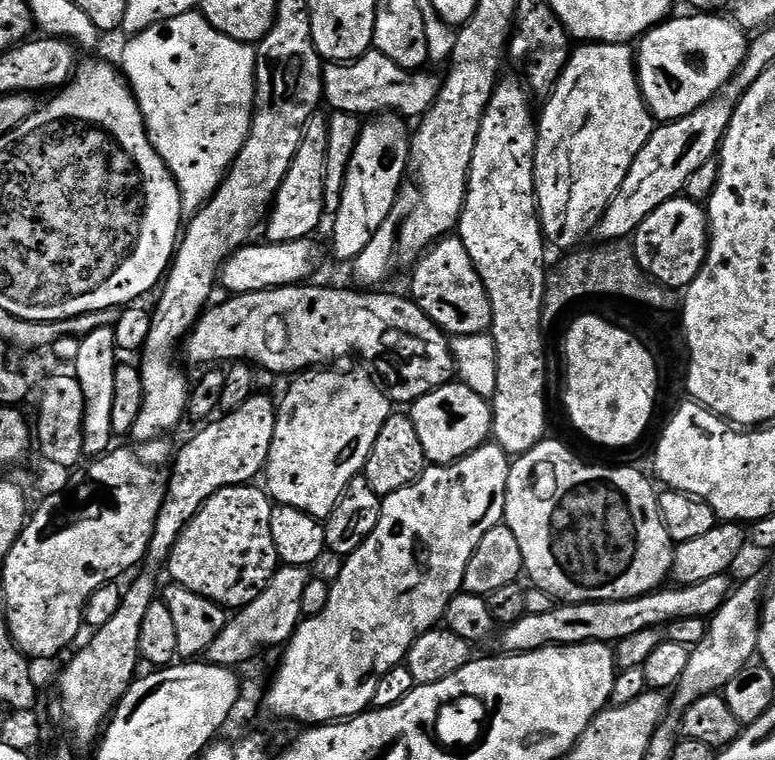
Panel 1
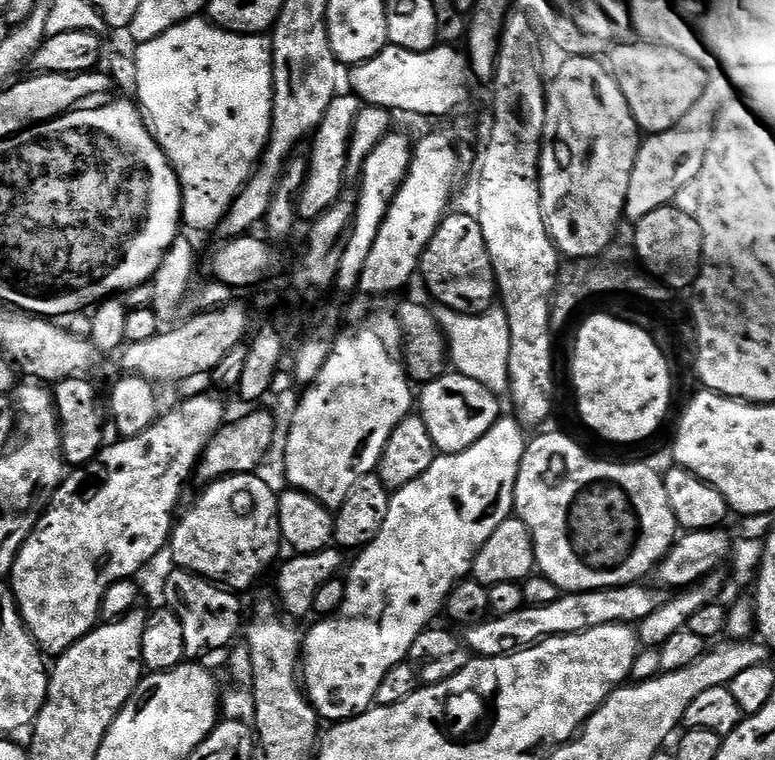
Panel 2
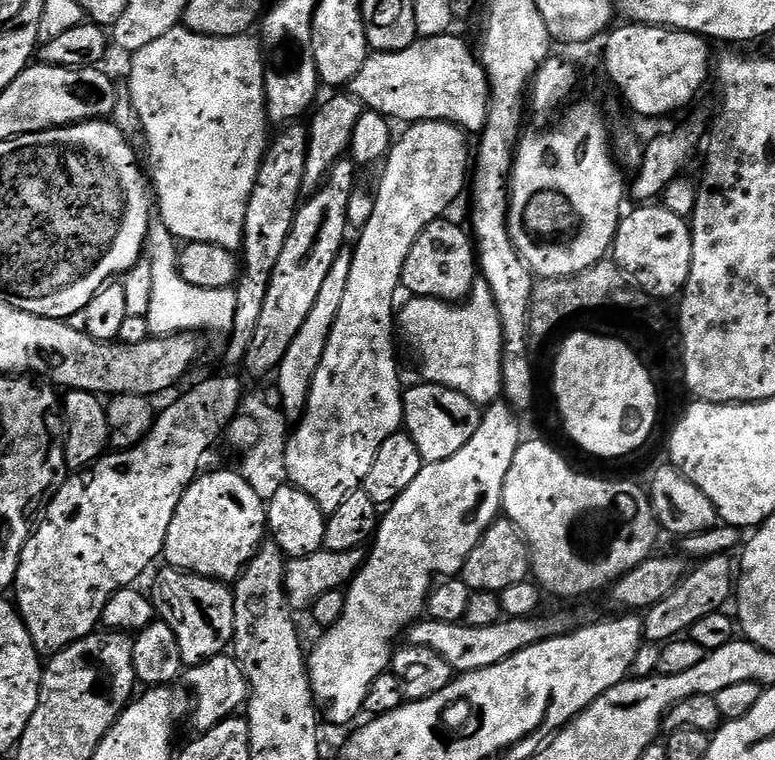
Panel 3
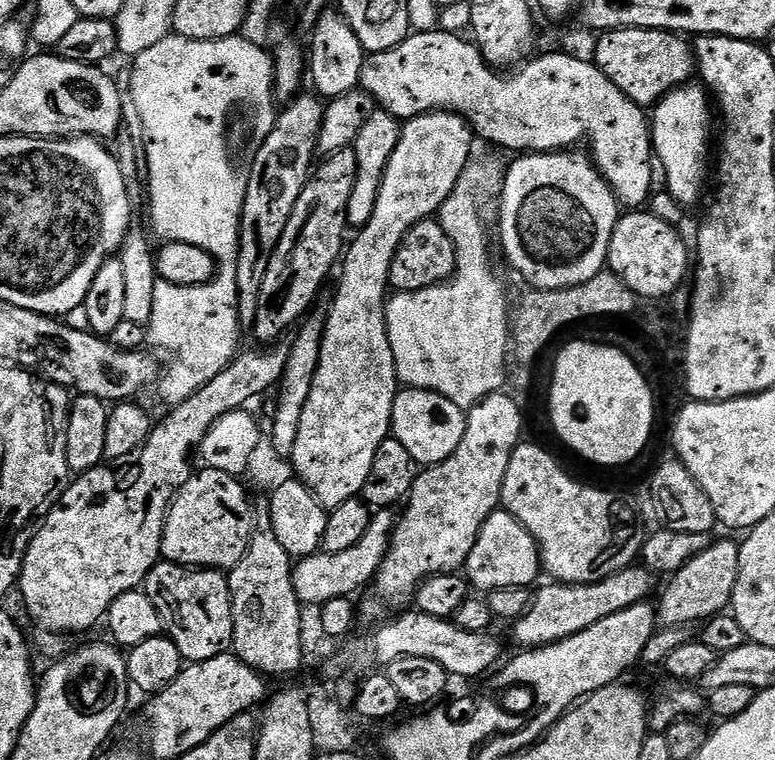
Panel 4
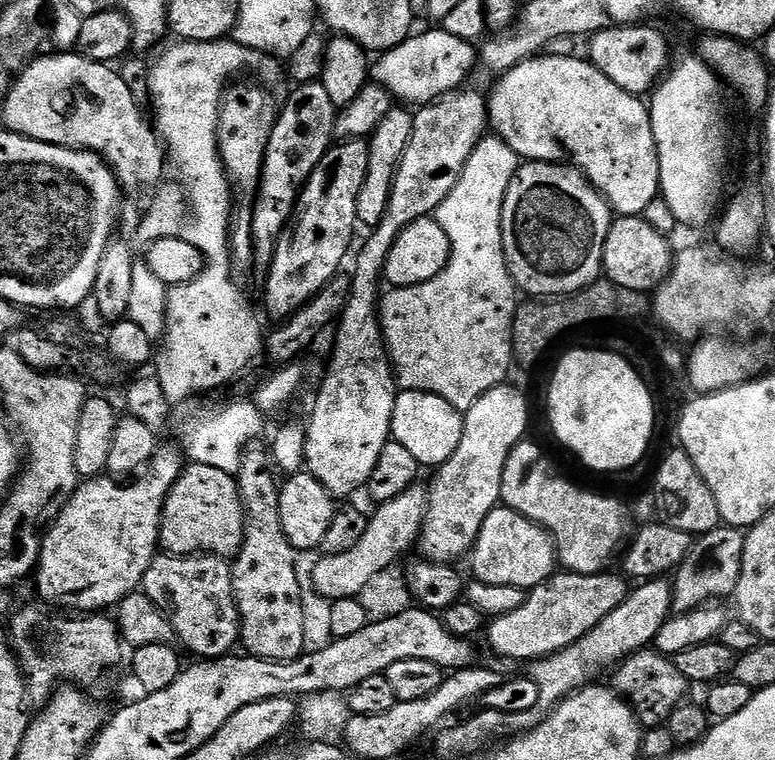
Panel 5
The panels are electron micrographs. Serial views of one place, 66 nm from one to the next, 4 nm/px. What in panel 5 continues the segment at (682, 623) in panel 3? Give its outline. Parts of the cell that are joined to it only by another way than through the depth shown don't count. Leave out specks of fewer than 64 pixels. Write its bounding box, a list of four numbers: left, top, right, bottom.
[671,526,745,613]

